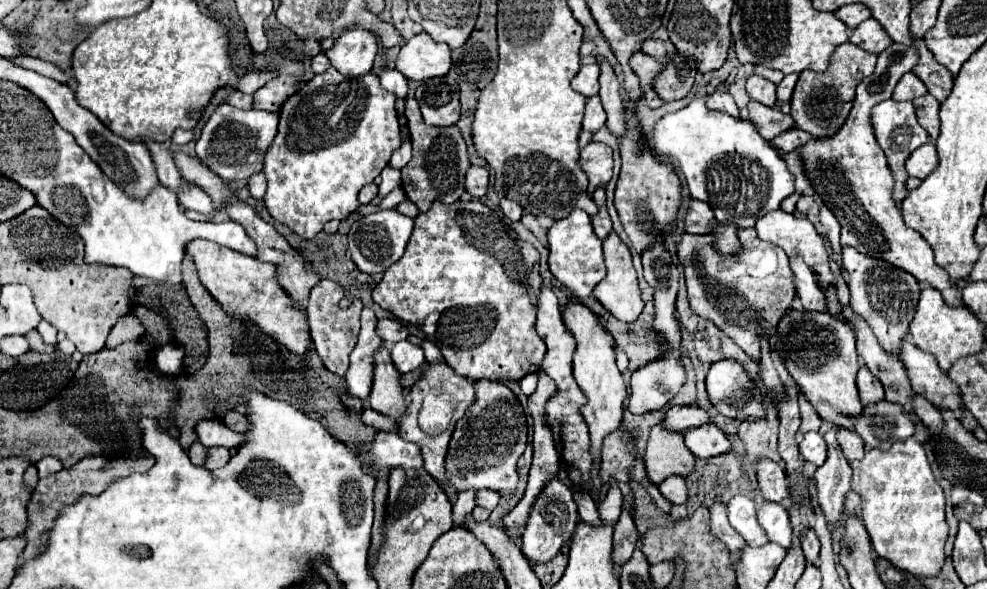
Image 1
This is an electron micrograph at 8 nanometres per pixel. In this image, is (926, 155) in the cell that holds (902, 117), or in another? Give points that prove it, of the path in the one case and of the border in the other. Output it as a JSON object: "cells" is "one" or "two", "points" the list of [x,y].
{"cells":"two","points":[[909,177],[905,169],[906,160],[910,157],[910,154],[912,154],[912,152],[916,150],[916,148],[919,148],[920,146],[929,143]]}

